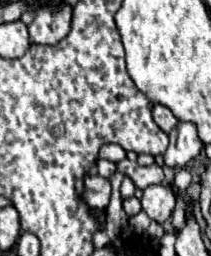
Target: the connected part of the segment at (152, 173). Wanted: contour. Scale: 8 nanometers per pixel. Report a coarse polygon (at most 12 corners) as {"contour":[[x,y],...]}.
{"contour":[[118,162],[118,172],[130,176],[136,188],[162,184],[164,172],[158,164]]}

